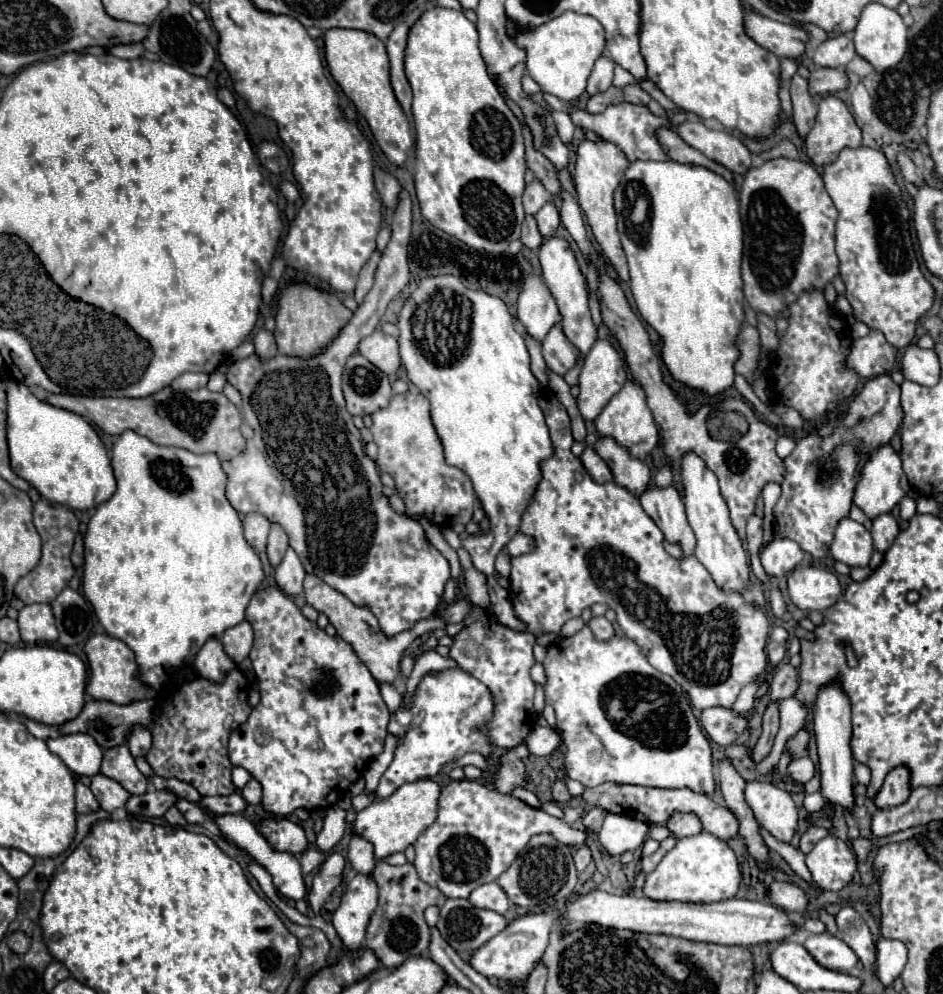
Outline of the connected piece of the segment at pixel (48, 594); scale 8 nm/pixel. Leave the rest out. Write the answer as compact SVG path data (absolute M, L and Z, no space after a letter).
M40 500L34 504L34 526L42 538L42 558L40 558L40 564L32 572L28 572L24 578L18 580L14 594L24 604L34 604L34 602L50 604L68 586L70 578L74 576L70 552L72 552L72 544L78 532L78 520L72 514L72 510L64 506L52 506L46 500Z

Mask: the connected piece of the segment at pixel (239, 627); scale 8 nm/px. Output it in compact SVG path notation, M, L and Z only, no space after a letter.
M244 620L244 622L228 628L228 630L220 636L220 642L224 644L226 654L228 654L236 664L240 664L240 662L248 656L248 652L250 652L250 648L252 648L252 626L250 626L250 622Z

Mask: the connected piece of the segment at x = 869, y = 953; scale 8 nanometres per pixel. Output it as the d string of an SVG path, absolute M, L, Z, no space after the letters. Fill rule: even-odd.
M846 904L846 906L842 906L842 910L836 916L836 924L842 934L842 940L856 952L860 962L866 968L870 968L872 972L878 972L876 946L874 946L870 928L862 920L862 916L850 904Z

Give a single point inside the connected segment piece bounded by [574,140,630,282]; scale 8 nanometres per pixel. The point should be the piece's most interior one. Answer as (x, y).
(600, 166)

